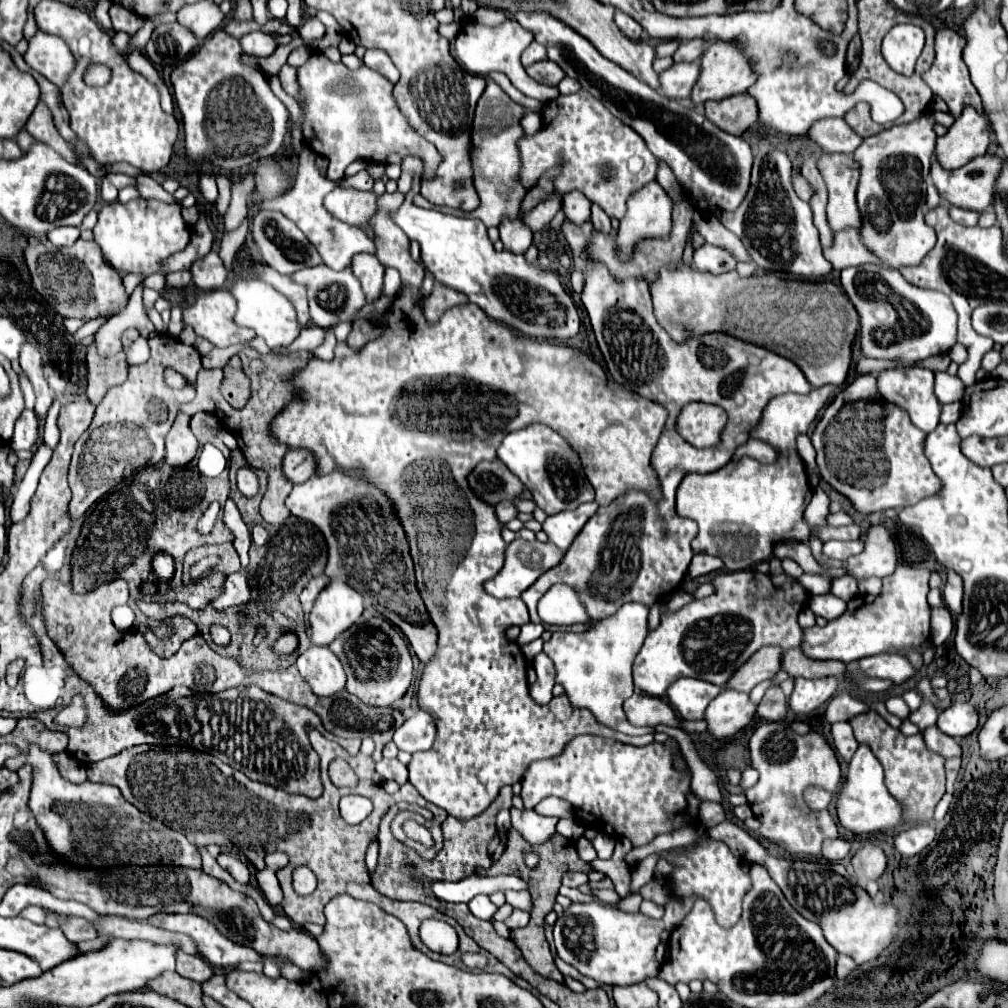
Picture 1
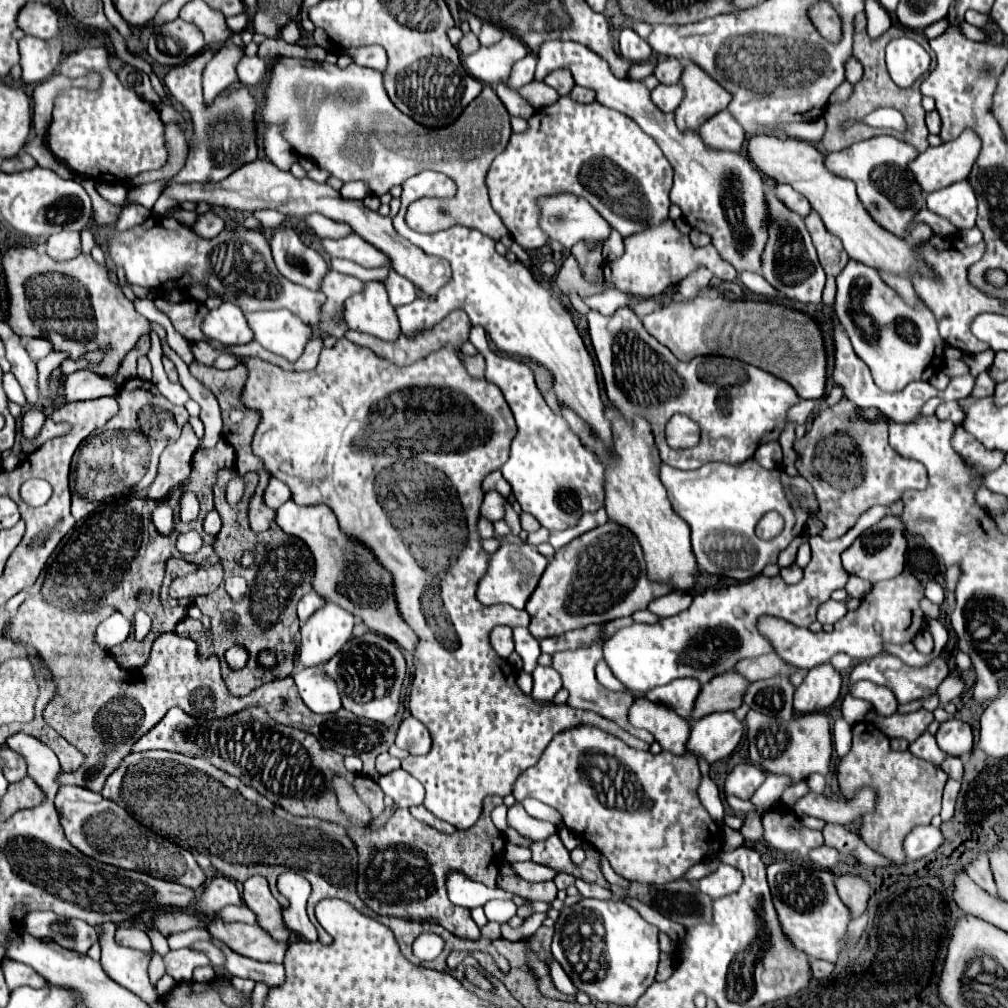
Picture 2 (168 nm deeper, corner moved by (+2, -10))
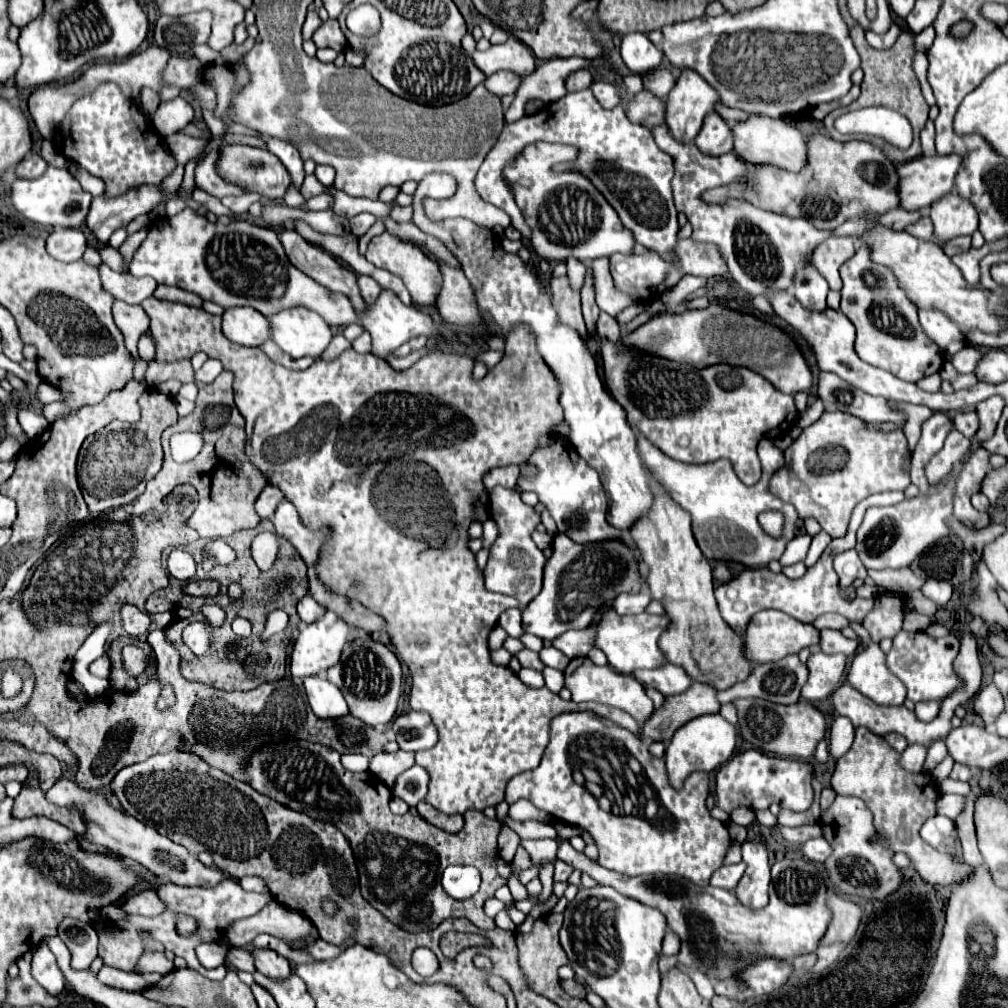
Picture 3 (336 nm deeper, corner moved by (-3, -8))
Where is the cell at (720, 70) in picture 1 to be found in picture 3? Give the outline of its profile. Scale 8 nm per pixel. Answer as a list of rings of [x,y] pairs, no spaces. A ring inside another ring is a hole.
[[[685,69],[665,101],[665,125],[679,143],[691,143],[699,133],[703,119],[713,111],[717,95],[701,75]]]

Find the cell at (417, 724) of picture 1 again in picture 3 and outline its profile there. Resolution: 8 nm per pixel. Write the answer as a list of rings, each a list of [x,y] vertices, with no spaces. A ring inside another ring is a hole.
[[[409,711],[399,715],[393,723],[393,731],[403,751],[421,751],[437,743],[437,727],[425,711]]]

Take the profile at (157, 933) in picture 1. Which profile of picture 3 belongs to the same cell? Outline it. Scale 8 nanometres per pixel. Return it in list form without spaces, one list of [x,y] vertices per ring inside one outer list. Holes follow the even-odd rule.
[[[229,949],[229,953],[227,953],[227,961],[229,961],[229,965],[237,967],[239,971],[255,973],[255,959],[253,959],[253,955],[249,955],[249,953],[245,953],[245,951]]]

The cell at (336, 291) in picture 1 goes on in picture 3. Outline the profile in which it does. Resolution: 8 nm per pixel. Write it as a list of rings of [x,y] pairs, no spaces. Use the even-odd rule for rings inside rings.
[[[359,275],[359,277],[357,277],[357,283],[359,283],[359,287],[361,287],[363,299],[365,299],[367,303],[375,303],[377,297],[379,297],[379,293],[381,293],[381,285],[379,285],[375,279],[365,277],[365,275]]]

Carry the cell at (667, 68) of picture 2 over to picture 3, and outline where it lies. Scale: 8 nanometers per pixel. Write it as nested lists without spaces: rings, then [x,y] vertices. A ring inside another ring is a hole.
[[[653,69],[643,75],[643,89],[653,93],[655,97],[667,97],[671,87],[675,83],[675,77],[669,69]]]

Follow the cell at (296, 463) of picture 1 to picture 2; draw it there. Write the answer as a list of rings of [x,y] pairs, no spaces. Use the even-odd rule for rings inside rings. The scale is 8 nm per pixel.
[[[272,477],[272,479],[270,479],[270,485],[268,485],[266,493],[264,493],[264,503],[266,503],[268,507],[272,507],[272,509],[278,509],[278,507],[284,505],[290,497],[292,497],[292,491],[288,489],[288,485],[286,485],[284,481]]]

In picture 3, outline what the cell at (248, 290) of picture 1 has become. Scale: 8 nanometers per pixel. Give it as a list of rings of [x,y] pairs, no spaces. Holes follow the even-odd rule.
[[[295,307],[295,309],[285,309],[281,313],[275,313],[273,317],[269,317],[271,323],[273,323],[273,341],[285,349],[293,359],[299,359],[299,357],[319,357],[327,345],[331,343],[333,339],[333,333],[331,333],[331,327],[313,311],[305,309],[305,307]]]

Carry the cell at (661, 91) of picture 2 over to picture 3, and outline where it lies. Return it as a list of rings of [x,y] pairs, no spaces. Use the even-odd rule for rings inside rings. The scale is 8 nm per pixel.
[[[641,91],[625,101],[625,113],[631,123],[653,129],[665,119],[665,99],[657,99],[655,95]]]

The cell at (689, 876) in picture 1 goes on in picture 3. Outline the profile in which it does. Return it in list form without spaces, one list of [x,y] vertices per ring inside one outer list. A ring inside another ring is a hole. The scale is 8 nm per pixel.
[[[735,863],[735,865],[723,865],[719,867],[713,877],[711,877],[711,885],[713,887],[721,887],[721,889],[735,889],[739,879],[745,873],[745,863]]]

